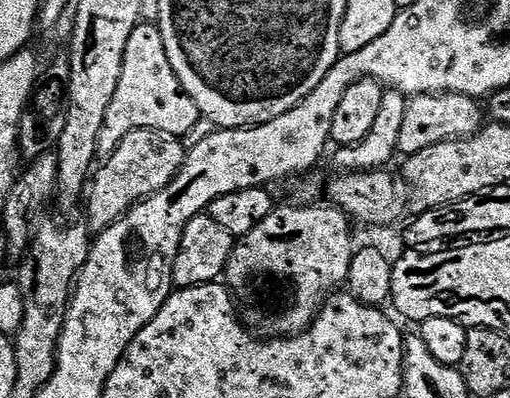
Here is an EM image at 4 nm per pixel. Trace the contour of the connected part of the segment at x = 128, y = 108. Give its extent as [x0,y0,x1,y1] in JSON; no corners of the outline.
[98,24,200,160]

